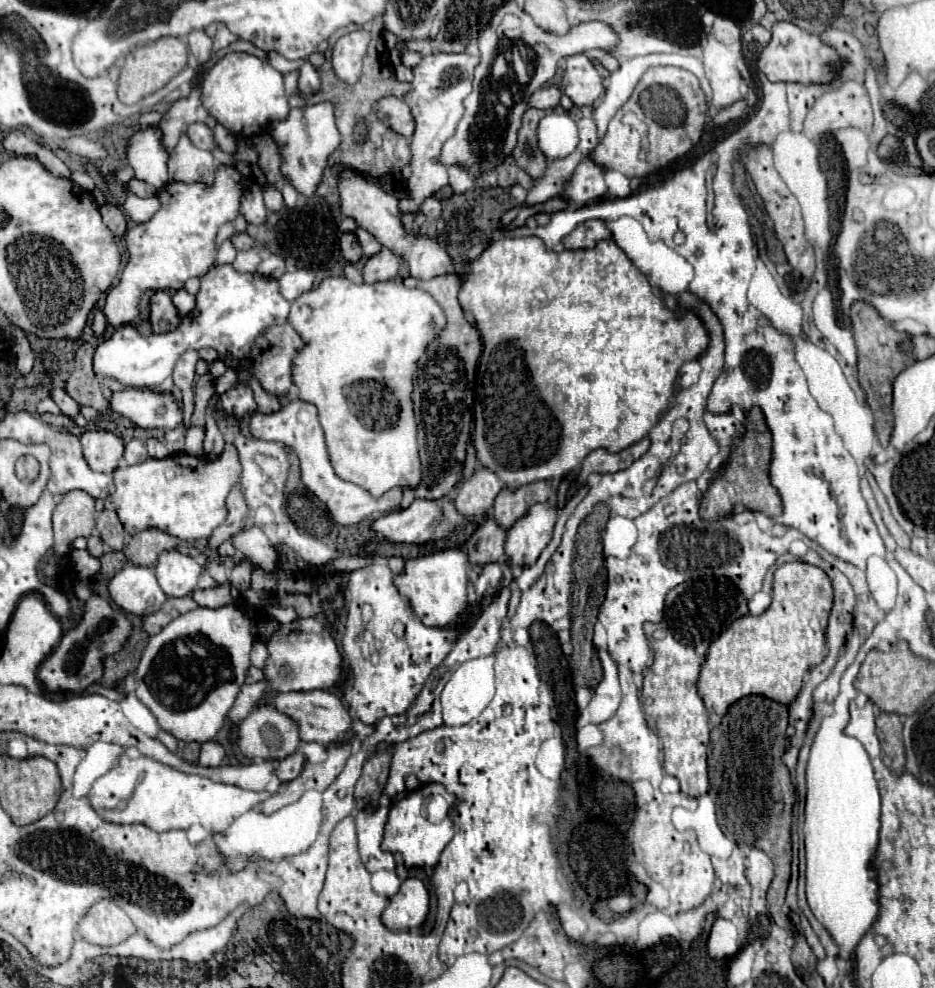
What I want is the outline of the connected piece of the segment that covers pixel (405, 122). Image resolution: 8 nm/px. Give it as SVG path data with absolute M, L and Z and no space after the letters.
M392 95L384 97L384 99L380 99L374 105L374 111L380 117L380 121L384 121L388 127L398 131L406 139L412 137L412 133L414 133L414 119L412 119L410 107L404 103L404 99L392 97Z

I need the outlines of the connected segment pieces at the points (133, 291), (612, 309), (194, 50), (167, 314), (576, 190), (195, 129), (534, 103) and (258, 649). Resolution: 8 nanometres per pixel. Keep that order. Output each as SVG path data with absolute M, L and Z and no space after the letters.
M220 165L212 187L204 187L204 183L168 183L162 187L158 193L162 201L160 211L150 221L126 231L126 249L130 259L118 285L112 287L106 297L106 305L102 309L106 323L120 327L136 321L140 297L148 289L178 291L186 279L206 275L208 269L214 267L216 259L216 231L224 223L234 223L240 211L240 199L250 183L252 181L246 179L234 165Z
M344 169L340 173L338 193L340 193L340 211L344 215L356 219L356 223L360 227L364 227L366 231L370 231L384 247L388 247L390 251L394 251L396 255L406 259L412 277L432 279L436 275L448 275L448 273L460 273L460 275L464 273L466 275L464 285L458 295L460 305L464 311L470 311L474 315L478 331L482 335L482 343L484 343L484 351L482 351L478 371L476 371L476 399L478 401L474 401L474 447L476 447L478 463L484 467L490 467L504 481L504 485L508 489L518 489L520 485L526 485L532 481L566 477L594 449L602 447L610 453L618 453L618 451L630 447L632 443L640 441L642 437L646 437L648 431L658 423L658 417L662 417L662 413L668 409L680 367L688 361L700 359L700 355L708 349L708 331L706 331L702 319L690 309L684 311L684 315L678 315L676 311L668 309L666 303L654 295L648 277L644 275L644 279L642 279L642 271L626 257L626 253L612 239L604 239L592 249L576 249L576 251L564 249L562 253L556 253L556 251L546 249L538 237L522 237L522 239L494 237L492 243L484 249L484 253L476 261L462 265L462 263L454 263L448 257L448 253L434 239L430 239L426 235L408 237L398 219L398 199L394 195L388 195L380 185L376 185L368 177L360 175L358 171Z
M204 31L188 33L186 35L186 43L188 43L190 53L196 57L200 67L210 61L210 57L212 57L212 39Z
M166 291L154 293L150 301L150 319L154 333L168 333L176 329L178 309L172 303L172 297Z
M586 159L574 171L568 187L562 191L562 197L568 199L572 205L588 205L598 201L606 195L608 187L604 183L606 167L598 165L592 159Z
M192 123L192 125L188 127L188 137L190 137L190 141L192 141L196 147L200 147L200 149L210 151L210 149L216 147L214 135L212 135L212 131L210 131L204 123Z
M542 87L542 89L532 93L528 107L550 109L550 107L556 107L560 103L560 97L562 97L562 91L558 87Z
M256 643L254 647L252 647L252 653L250 653L250 663L254 665L254 667L264 667L264 663L266 663L266 657L268 657L268 651L266 651L266 645L264 643Z

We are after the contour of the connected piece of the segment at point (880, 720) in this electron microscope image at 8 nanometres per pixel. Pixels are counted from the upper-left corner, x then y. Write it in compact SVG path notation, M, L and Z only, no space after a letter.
M880 713L876 717L876 733L886 755L892 757L890 771L900 775L904 771L904 743L902 743L902 721L896 713Z

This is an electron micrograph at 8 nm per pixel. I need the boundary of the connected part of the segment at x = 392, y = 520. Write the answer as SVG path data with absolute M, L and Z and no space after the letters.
M416 499L410 507L382 515L374 521L374 531L382 533L394 543L426 543L438 523L442 521L442 509L438 501Z

